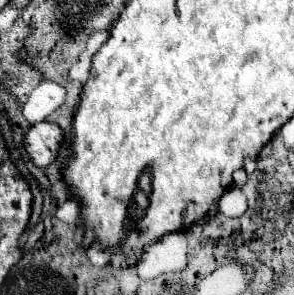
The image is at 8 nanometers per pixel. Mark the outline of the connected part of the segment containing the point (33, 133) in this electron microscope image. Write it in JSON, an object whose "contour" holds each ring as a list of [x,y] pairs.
{"contour":[[[35,123],[25,135],[25,147],[37,167],[47,167],[59,155],[63,145],[63,129],[57,123]]]}

